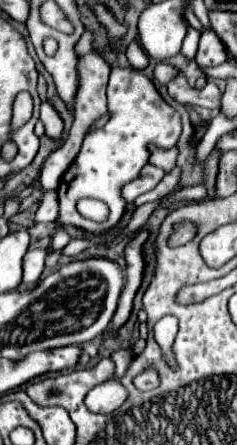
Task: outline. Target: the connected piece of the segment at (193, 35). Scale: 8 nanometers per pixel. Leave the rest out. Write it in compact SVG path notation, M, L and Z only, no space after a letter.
M187 28L187 36L183 40L183 48L181 48L181 54L187 58L187 60L193 60L195 54L197 54L197 42L199 42L199 32L195 28Z

